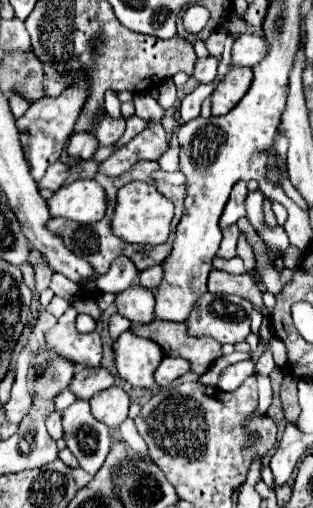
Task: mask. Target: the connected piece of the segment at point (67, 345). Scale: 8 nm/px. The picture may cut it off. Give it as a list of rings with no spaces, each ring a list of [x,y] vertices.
[[[70,306],[60,318],[58,324],[46,334],[46,346],[64,354],[68,360],[84,366],[98,366],[102,360],[102,340],[94,332],[78,332],[74,326],[76,308]]]

